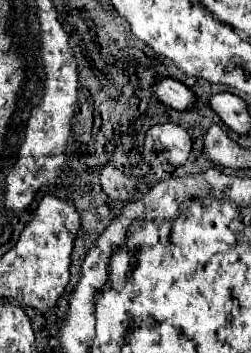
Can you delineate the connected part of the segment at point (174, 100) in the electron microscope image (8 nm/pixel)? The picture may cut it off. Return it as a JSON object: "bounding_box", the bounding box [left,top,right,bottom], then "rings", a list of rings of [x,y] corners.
{"bounding_box":[154,77,194,111],"rings":[[[170,77],[158,79],[154,85],[154,93],[164,105],[170,105],[172,109],[178,109],[178,111],[194,105],[194,93],[186,89],[184,83]]]}

